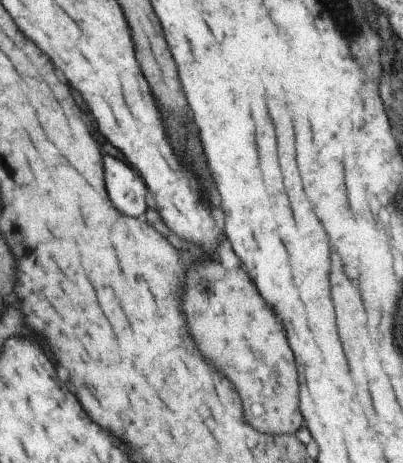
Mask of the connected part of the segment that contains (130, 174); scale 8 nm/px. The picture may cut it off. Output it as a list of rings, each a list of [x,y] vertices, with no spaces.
[[[111,154],[105,156],[105,170],[107,170],[107,190],[111,200],[123,214],[127,216],[143,216],[147,212],[147,194],[149,188],[145,180],[123,160],[113,158]]]

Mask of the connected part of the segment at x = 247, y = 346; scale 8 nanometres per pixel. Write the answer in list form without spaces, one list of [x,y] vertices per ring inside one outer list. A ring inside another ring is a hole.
[[[211,260],[209,268],[207,262],[195,264],[187,274],[183,310],[187,314],[187,322],[191,322],[191,334],[195,334],[207,362],[213,362],[221,374],[227,374],[227,378],[235,382],[235,388],[239,388],[241,398],[249,402],[245,404],[247,422],[255,422],[255,428],[265,434],[277,434],[277,428],[279,434],[299,434],[305,418],[299,410],[297,360],[283,324],[275,310],[259,294],[249,274],[241,268],[227,270],[217,260]]]

